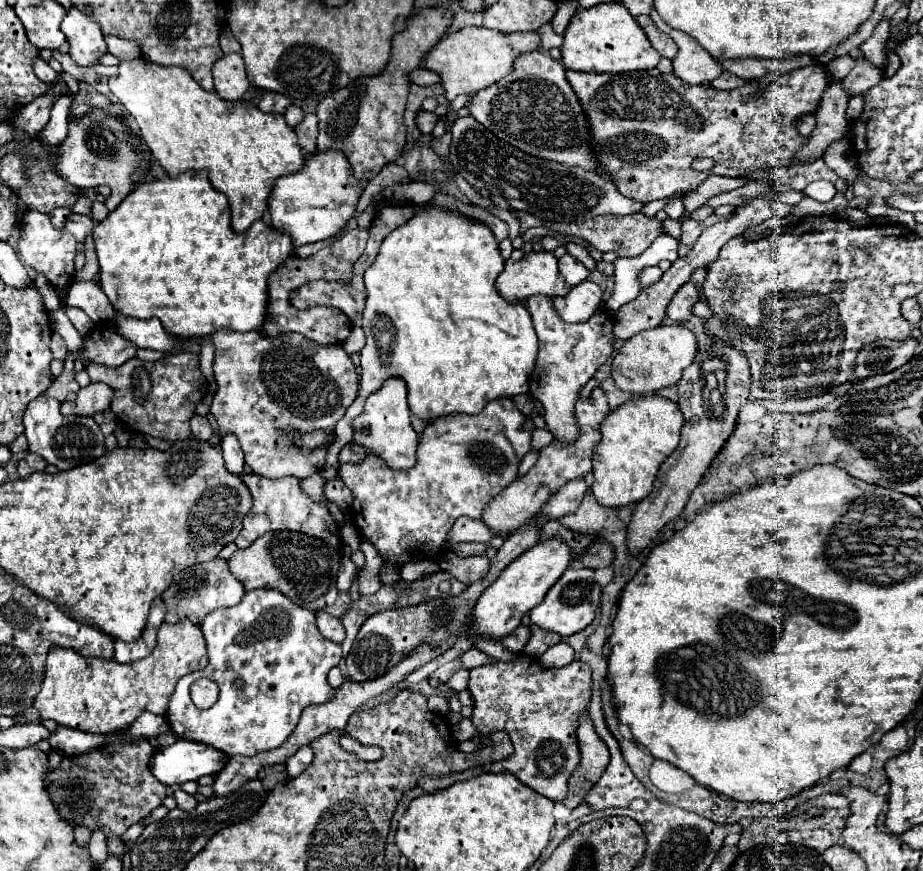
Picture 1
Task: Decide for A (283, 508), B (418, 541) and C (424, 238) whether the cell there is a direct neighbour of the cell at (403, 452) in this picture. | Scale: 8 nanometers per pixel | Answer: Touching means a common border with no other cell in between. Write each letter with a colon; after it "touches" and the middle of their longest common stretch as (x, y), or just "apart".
A: apart
B: touches (395, 468)
C: touches (373, 393)

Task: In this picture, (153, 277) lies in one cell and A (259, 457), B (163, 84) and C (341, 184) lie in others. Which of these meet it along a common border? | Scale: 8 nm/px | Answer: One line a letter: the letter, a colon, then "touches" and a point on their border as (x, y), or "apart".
A: touches (230, 330)
B: touches (219, 191)
C: touches (284, 234)

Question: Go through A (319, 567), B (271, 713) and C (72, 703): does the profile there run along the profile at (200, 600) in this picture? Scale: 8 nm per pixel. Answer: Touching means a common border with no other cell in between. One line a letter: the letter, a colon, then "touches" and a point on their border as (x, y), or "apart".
A: touches (235, 576)
B: touches (223, 607)
C: touches (181, 620)

